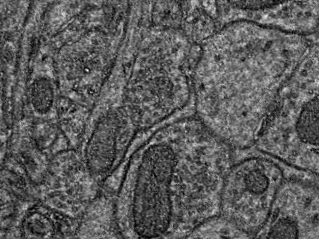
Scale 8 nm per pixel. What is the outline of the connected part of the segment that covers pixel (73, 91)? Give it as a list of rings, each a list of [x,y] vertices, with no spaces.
[[[88,30],[77,41],[63,44],[55,52],[55,71],[60,97],[91,109],[98,98],[113,62],[104,30]]]

